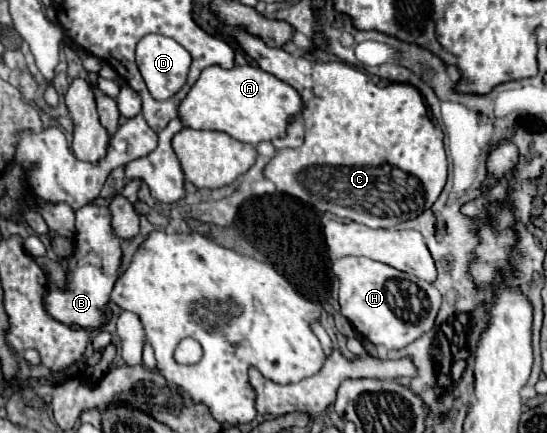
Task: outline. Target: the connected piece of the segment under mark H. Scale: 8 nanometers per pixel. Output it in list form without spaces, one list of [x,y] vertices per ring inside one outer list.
[[[359,256],[335,258],[332,272],[339,278],[341,314],[373,344],[383,344],[385,348],[403,348],[431,330],[435,324],[441,294],[433,284],[395,270],[383,262]]]

